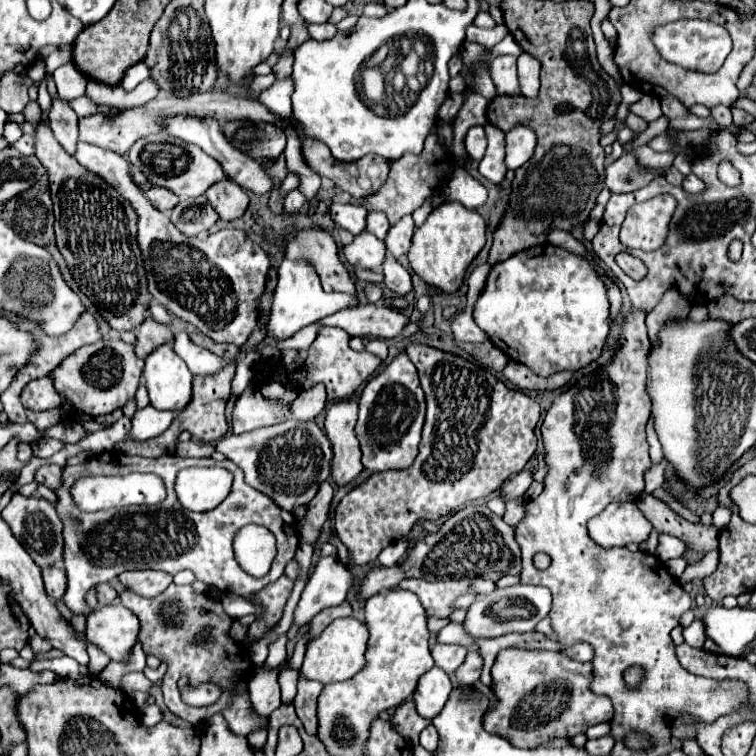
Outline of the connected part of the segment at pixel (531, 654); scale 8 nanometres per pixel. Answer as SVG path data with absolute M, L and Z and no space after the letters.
M501 651L491 669L491 693L497 705L485 713L483 727L509 739L515 747L535 749L553 739L575 737L591 725L611 721L611 701L591 695L587 689L589 679L591 665L571 661L561 651Z

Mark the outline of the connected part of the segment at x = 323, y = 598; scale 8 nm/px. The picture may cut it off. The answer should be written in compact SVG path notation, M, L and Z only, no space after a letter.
M323 557L301 593L293 623L307 625L319 611L343 603L355 587L355 575L337 557Z

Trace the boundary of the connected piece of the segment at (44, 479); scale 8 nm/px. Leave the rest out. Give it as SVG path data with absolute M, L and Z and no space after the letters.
M41 465L41 469L35 471L35 481L47 485L49 489L59 487L59 479L61 479L61 467L59 465Z

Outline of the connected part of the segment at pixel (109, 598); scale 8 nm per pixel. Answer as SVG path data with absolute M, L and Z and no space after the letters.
M99 583L97 585L97 599L101 605L107 605L107 603L113 603L117 599L117 593L109 583Z

